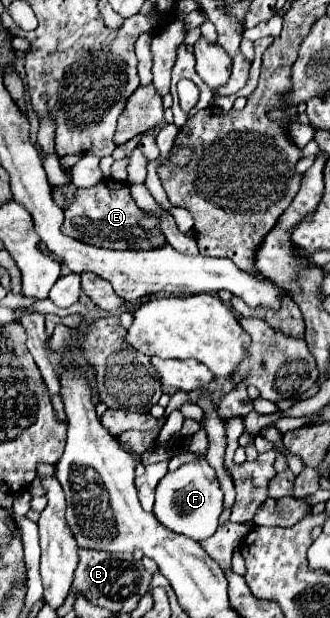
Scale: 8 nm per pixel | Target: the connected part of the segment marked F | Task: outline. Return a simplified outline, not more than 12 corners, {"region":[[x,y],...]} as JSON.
{"region":[[204,456],[168,472],[154,514],[200,542],[216,532],[224,492]]}

